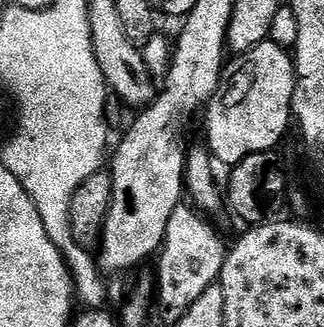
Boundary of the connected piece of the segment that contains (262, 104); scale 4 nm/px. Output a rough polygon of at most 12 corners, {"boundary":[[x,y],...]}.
{"boundary":[[235,54],[208,102],[225,167],[273,152],[293,124],[293,54]]}

